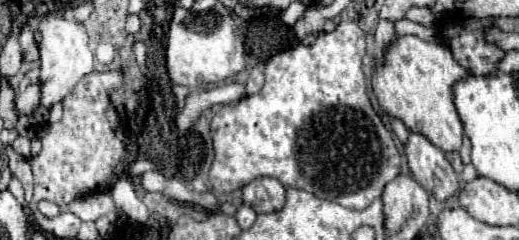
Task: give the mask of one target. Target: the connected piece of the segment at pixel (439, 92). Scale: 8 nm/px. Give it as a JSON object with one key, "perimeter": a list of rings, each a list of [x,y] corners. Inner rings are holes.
{"perimeter":[[[404,35],[392,41],[382,63],[376,67],[372,83],[382,109],[390,117],[400,119],[410,131],[422,133],[442,151],[458,151],[462,147],[464,129],[454,107],[452,85],[466,75],[468,71],[454,61],[448,47]]]}

